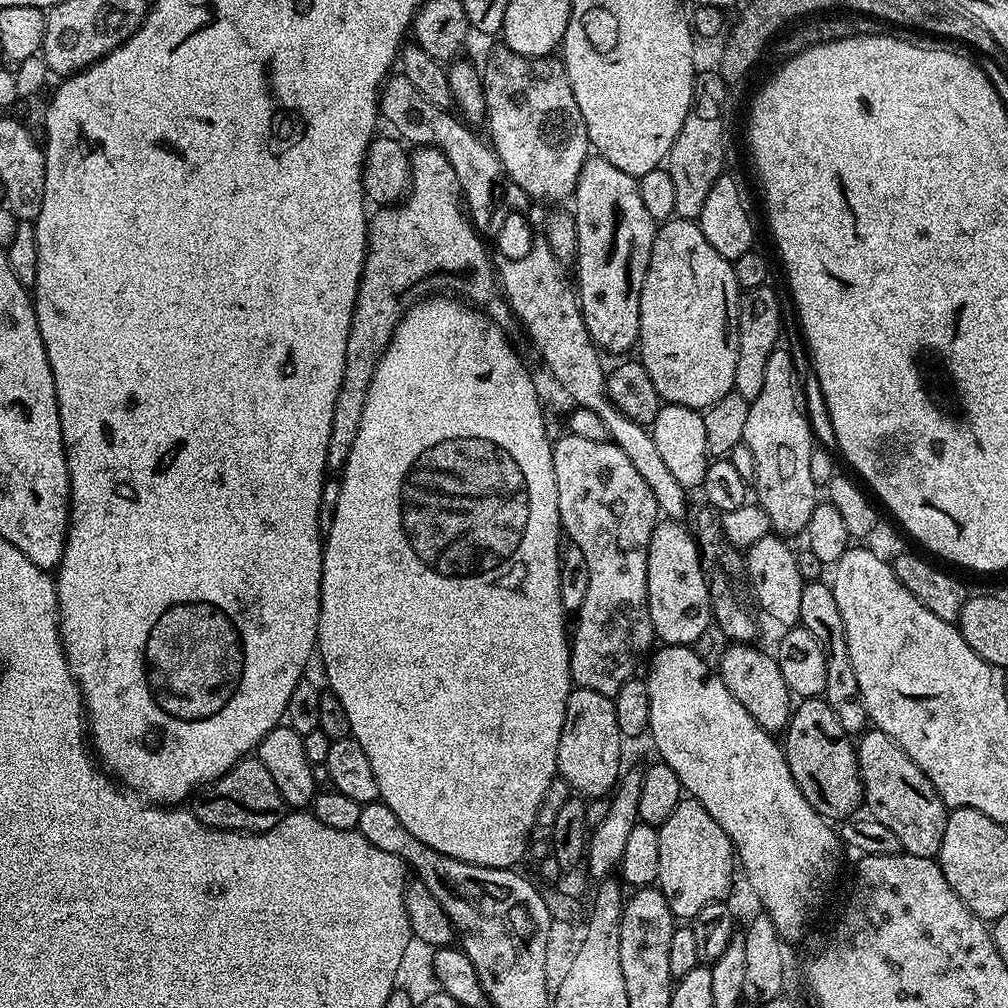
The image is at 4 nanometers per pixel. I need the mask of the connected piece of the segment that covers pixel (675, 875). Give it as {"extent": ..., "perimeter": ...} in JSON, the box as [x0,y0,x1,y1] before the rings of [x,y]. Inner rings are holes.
{"extent":[655,799,734,922],"perimeter":[[[681,799],[679,806],[666,818],[666,822],[659,825],[658,832],[658,872],[655,883],[666,898],[673,917],[688,922],[697,916],[702,906],[710,906],[725,899],[724,895],[732,888],[732,864],[734,868],[734,849],[732,839],[706,814],[706,810],[697,800]]]}

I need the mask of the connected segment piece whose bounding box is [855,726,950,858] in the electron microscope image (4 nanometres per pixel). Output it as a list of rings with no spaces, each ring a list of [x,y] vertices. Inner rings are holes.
[[[869,727],[855,741],[855,746],[856,756],[860,760],[860,777],[864,780],[867,815],[894,830],[901,849],[907,855],[939,857],[950,812],[938,790],[934,790],[930,778],[922,774],[910,754],[906,754],[906,750],[902,750],[894,738],[878,727]]]

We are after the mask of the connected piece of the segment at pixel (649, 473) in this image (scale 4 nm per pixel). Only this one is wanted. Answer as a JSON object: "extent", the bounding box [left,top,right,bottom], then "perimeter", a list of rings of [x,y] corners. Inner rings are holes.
{"extent":[498,234,689,521],"perimeter":[[[536,234],[533,238],[533,245],[522,258],[501,259],[499,263],[498,280],[499,283],[500,280],[504,283],[504,292],[508,295],[508,304],[516,311],[517,318],[524,323],[524,328],[528,331],[533,346],[540,351],[540,356],[544,359],[549,374],[556,379],[557,386],[573,400],[571,403],[575,407],[594,410],[594,414],[598,414],[598,418],[602,418],[611,443],[616,444],[618,450],[622,450],[622,454],[626,454],[626,458],[630,458],[634,470],[638,470],[638,474],[642,474],[646,486],[650,486],[650,491],[654,493],[654,502],[658,502],[661,513],[669,520],[683,521],[684,515],[688,512],[689,493],[680,485],[678,478],[674,478],[674,473],[667,468],[665,460],[662,459],[658,451],[658,446],[654,446],[651,431],[645,425],[626,418],[626,414],[622,414],[622,410],[618,410],[614,406],[614,402],[610,402],[606,368],[600,365],[601,349],[596,347],[586,330],[584,315],[580,312],[577,289],[574,287],[569,273],[568,276],[564,273],[565,265],[554,254],[547,235]]]}

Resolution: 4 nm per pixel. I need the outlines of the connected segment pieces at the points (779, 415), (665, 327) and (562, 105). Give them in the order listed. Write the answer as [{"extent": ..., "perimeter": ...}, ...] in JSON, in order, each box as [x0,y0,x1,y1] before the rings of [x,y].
[{"extent":[743,346,818,538],"perimeter":[[[777,346],[770,354],[770,362],[766,362],[766,382],[762,382],[758,398],[751,400],[748,406],[743,444],[750,446],[750,454],[754,454],[754,496],[762,510],[770,514],[772,532],[784,538],[792,538],[795,532],[803,533],[818,503],[818,485],[814,478],[810,478],[810,454],[814,441],[812,424],[804,409],[800,376],[784,346]]]},{"extent":[638,218,742,410],"perimeter":[[[673,218],[657,227],[646,282],[642,282],[638,359],[650,373],[661,401],[703,410],[733,391],[742,289],[736,283],[732,266],[733,261],[722,258],[722,254],[706,242],[706,234],[702,234],[699,223]]]},{"extent":[482,46,590,204],"perimeter":[[[503,46],[497,47],[498,50],[485,62],[482,67],[482,83],[484,85],[484,110],[486,113],[486,129],[492,135],[490,145],[500,160],[500,167],[508,174],[509,178],[521,188],[528,196],[533,196],[536,200],[545,200],[548,204],[556,204],[559,200],[564,200],[573,195],[578,182],[578,174],[582,174],[582,166],[588,161],[590,155],[590,141],[586,122],[582,118],[582,110],[578,110],[578,98],[574,98],[574,90],[570,90],[570,78],[564,69],[563,59],[555,55],[550,56],[533,56],[531,58],[511,52]]]}]

